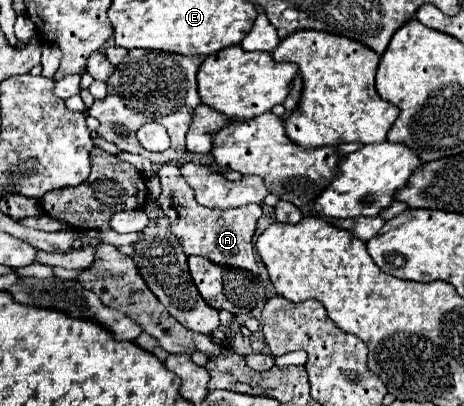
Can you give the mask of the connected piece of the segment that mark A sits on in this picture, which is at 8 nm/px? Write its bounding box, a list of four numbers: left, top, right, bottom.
[157,164,263,276]

